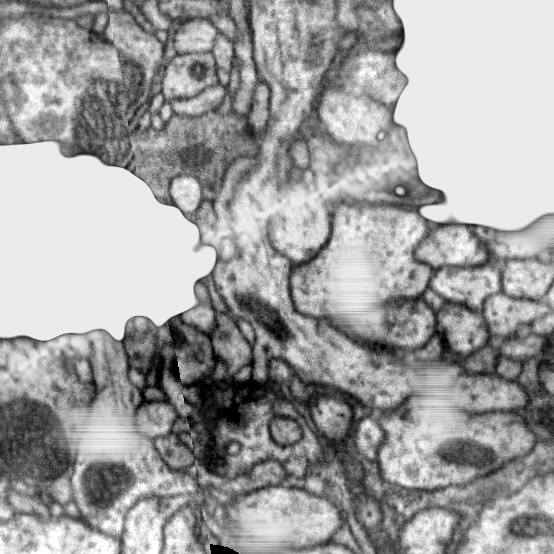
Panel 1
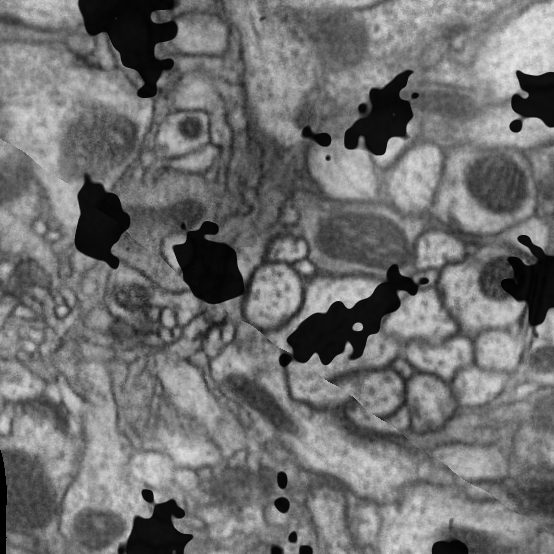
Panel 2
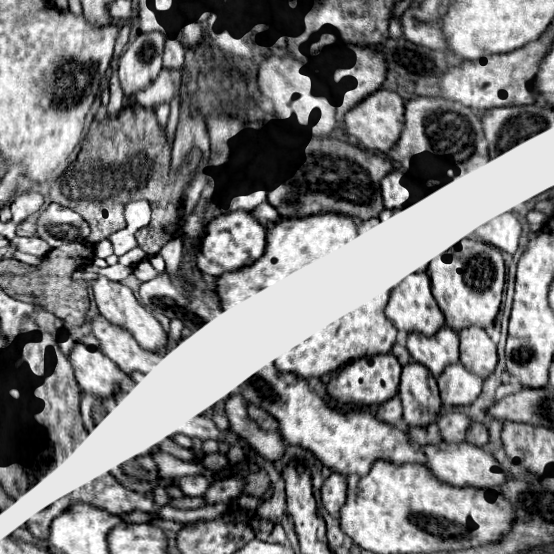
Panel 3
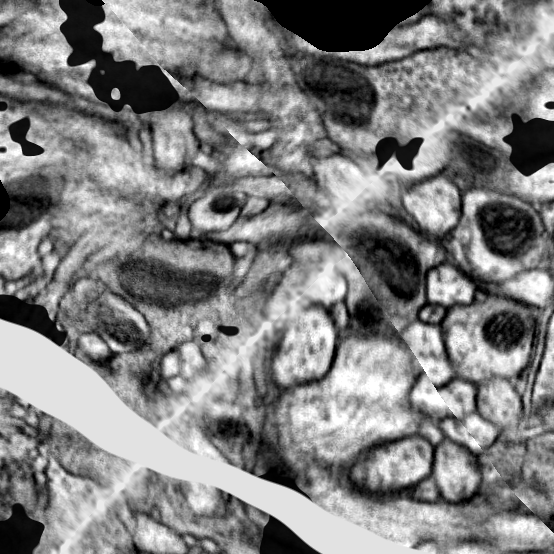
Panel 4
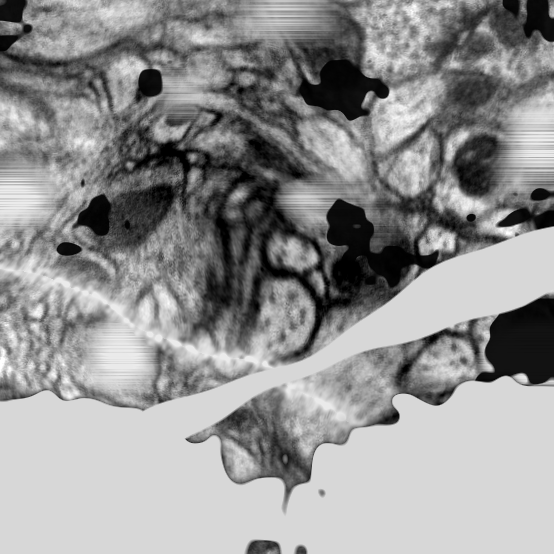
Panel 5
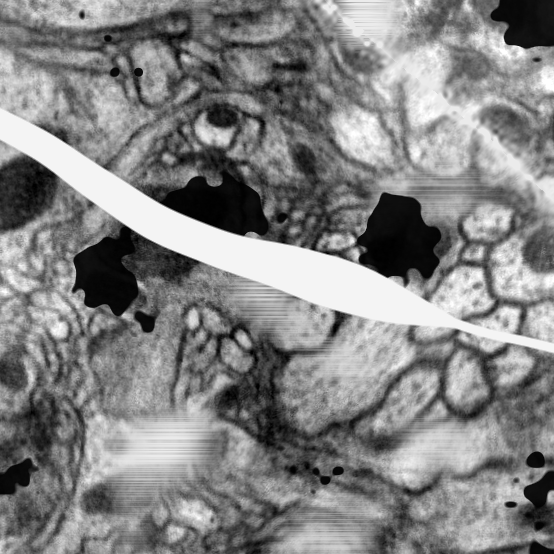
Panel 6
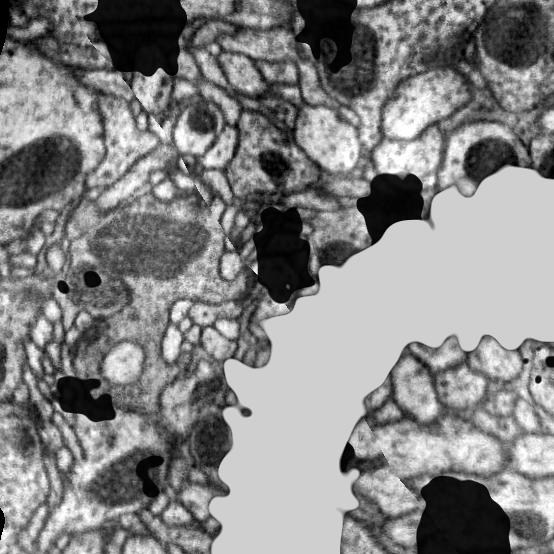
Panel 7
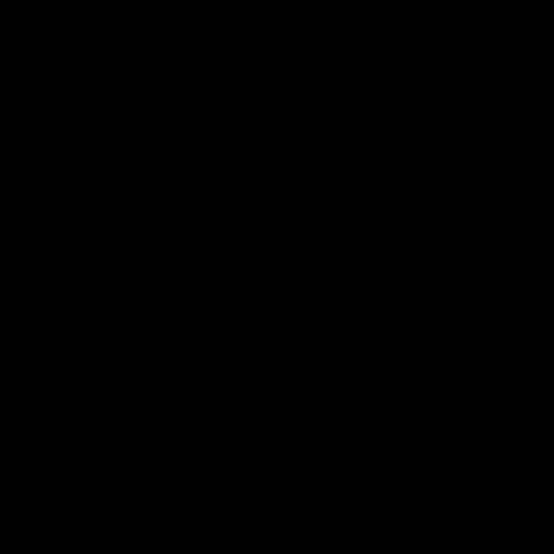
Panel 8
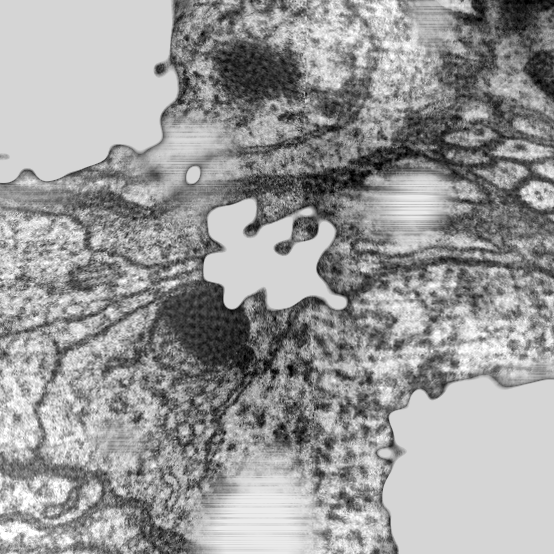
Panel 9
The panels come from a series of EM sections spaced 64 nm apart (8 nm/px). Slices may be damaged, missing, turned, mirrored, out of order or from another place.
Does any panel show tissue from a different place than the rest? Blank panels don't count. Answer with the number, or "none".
9

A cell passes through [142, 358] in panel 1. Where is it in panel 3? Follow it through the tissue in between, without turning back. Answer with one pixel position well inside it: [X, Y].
[48, 286]

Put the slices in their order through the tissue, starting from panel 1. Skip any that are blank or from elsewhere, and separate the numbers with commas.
1, 2, 3, 4, 5, 6, 7

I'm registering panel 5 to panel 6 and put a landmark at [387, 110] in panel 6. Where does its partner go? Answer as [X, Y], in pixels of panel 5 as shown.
[358, 126]

